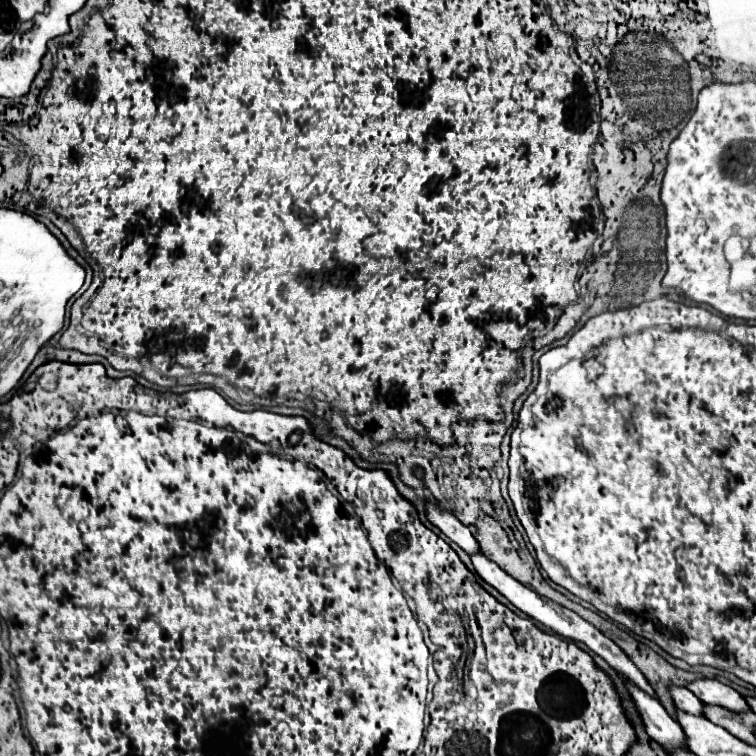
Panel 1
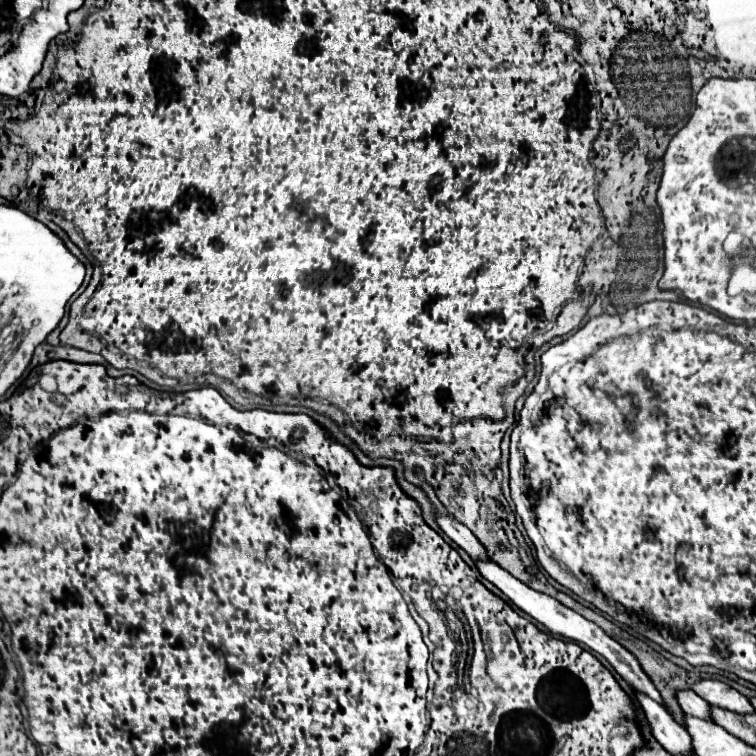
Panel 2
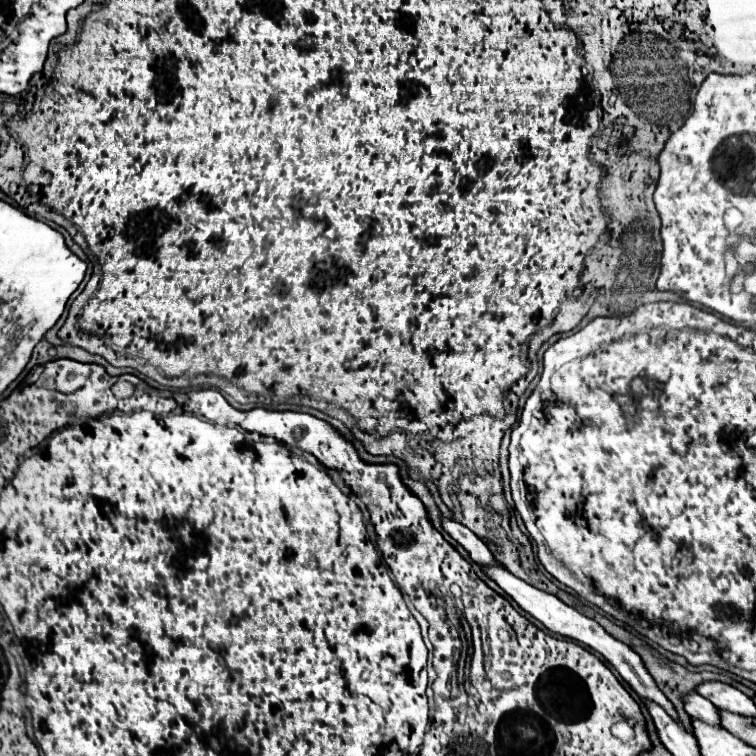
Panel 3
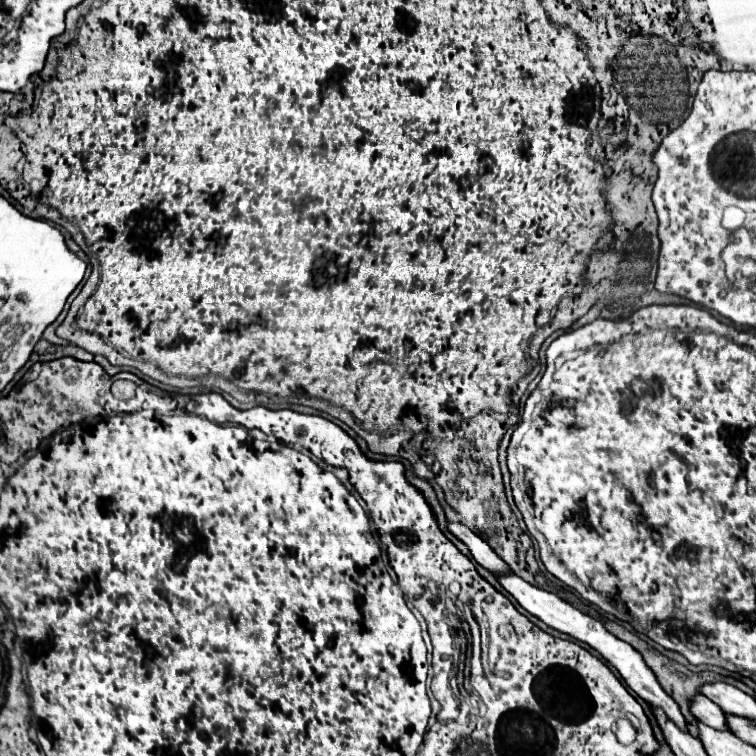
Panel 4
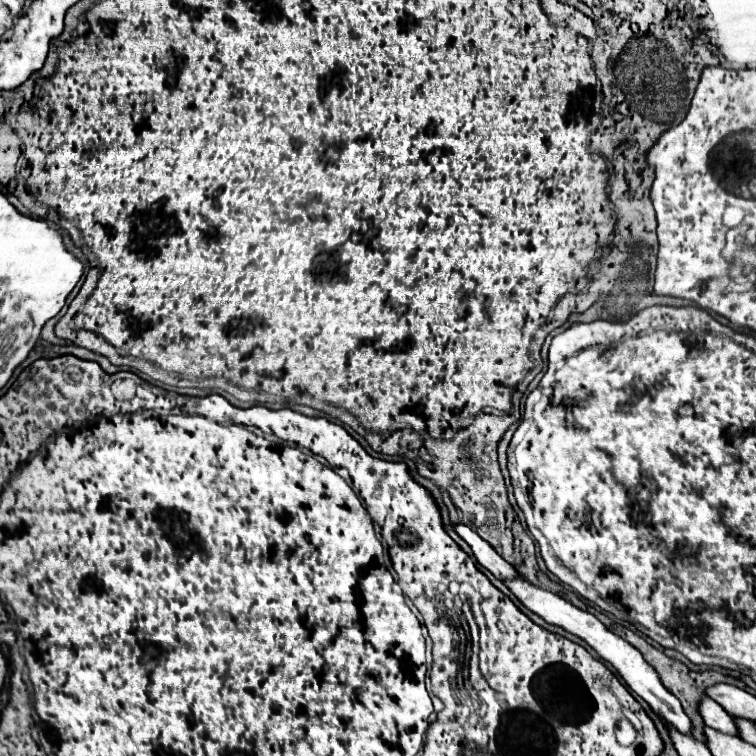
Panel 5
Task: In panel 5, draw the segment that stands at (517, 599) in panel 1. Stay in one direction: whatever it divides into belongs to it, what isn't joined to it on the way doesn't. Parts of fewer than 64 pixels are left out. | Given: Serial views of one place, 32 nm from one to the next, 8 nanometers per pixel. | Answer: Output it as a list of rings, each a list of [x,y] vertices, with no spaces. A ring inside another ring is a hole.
[[[522,578],[506,580],[504,584],[506,584],[506,588],[508,588],[530,612],[538,614],[538,616],[540,616],[542,620],[546,620],[548,624],[560,626],[562,630],[566,630],[566,632],[578,636],[580,640],[584,640],[592,650],[598,652],[600,658],[604,658],[606,662],[610,662],[610,664],[618,670],[618,674],[624,678],[624,682],[628,684],[628,688],[634,690],[640,698],[644,698],[644,700],[650,704],[650,708],[652,708],[658,716],[662,716],[666,722],[670,722],[672,726],[676,726],[676,730],[680,730],[682,734],[690,734],[690,726],[692,726],[692,724],[690,724],[690,718],[684,714],[680,702],[676,700],[676,696],[672,696],[672,694],[662,686],[662,682],[660,682],[660,678],[656,676],[654,668],[646,664],[646,660],[642,658],[642,654],[640,654],[632,644],[628,644],[628,642],[622,640],[620,636],[612,634],[596,616],[592,616],[592,614],[588,614],[588,612],[576,608],[574,604],[570,604],[568,600],[564,600],[562,596],[558,596],[558,594],[554,594],[554,592],[536,588],[536,586],[528,584],[528,582],[522,580]]]

